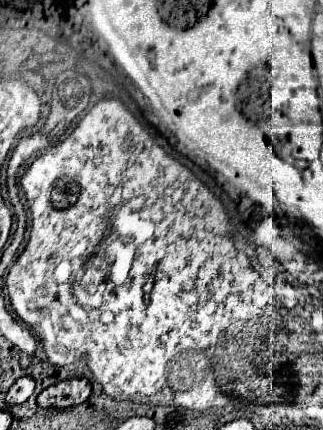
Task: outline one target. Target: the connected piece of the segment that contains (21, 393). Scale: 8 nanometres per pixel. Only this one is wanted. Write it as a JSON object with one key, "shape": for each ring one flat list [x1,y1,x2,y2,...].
{"shape":[[19,377,19,379,11,385,11,389,7,391,5,403,7,403,7,405,21,405,21,403,25,403,25,401,31,397,33,389,35,389,35,381,33,381,31,377]]}

